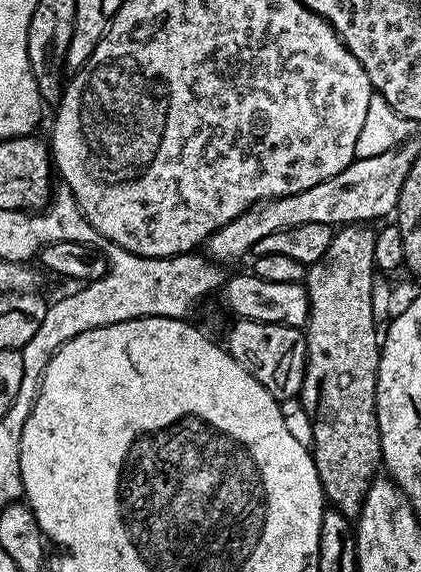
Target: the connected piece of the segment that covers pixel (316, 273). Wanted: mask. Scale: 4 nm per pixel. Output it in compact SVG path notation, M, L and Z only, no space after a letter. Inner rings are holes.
M356 223L342 226L342 228L336 232L335 238L329 243L329 248L325 251L325 255L321 255L321 259L317 259L310 265L305 273L307 298L309 299L311 314L308 315L307 324L305 326L305 336L307 339L307 366L305 367L305 375L303 376L301 407L309 415L311 426L313 427L313 456L315 458L319 482L323 488L324 498L348 519L358 518L365 495L369 491L371 482L375 480L383 460L381 435L379 434L377 411L375 410L375 388L377 387L377 379L375 377L379 374L379 351L381 348L381 333L380 330L375 330L378 329L377 322L373 319L373 283L377 276L377 268L374 259L375 237L376 230L368 227L366 224Z

